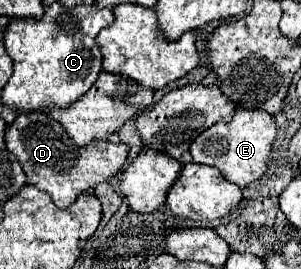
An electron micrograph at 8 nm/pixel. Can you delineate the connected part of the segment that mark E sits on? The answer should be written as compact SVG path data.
M235 109L233 119L229 123L219 121L215 125L211 125L211 129L205 129L191 143L191 149L189 149L191 161L211 165L211 167L219 169L227 181L231 181L239 187L247 187L251 181L263 177L275 135L277 135L277 127L269 113Z

